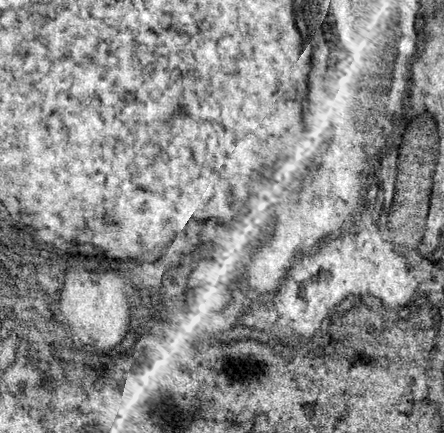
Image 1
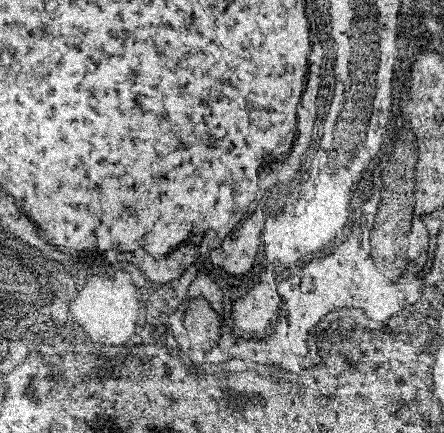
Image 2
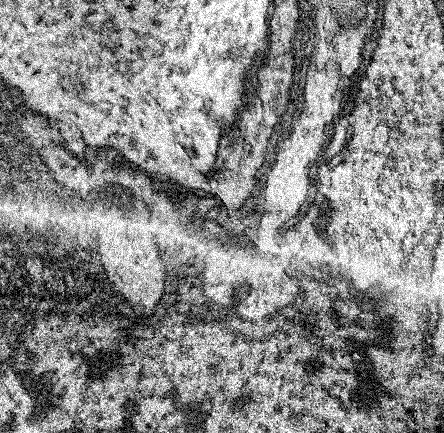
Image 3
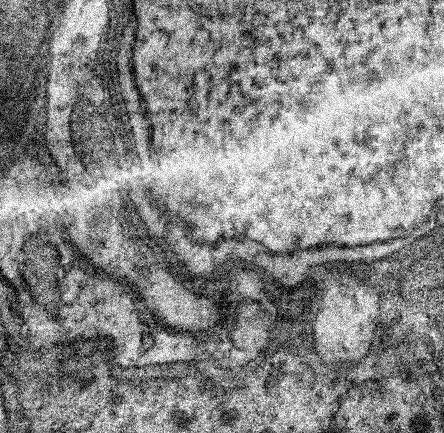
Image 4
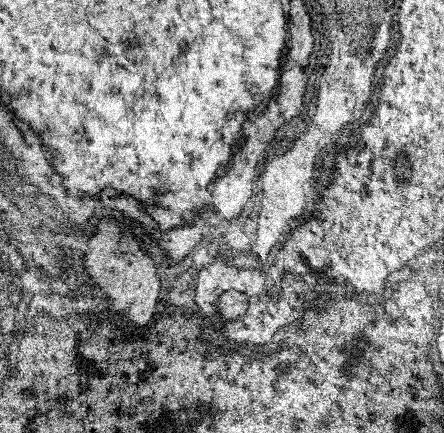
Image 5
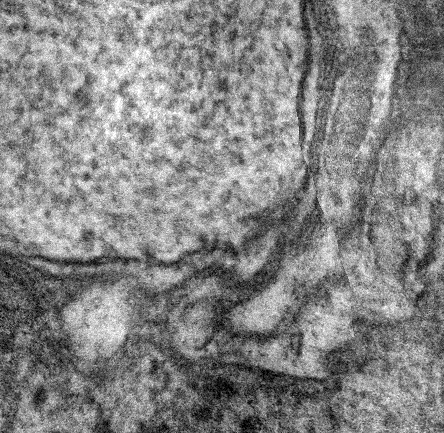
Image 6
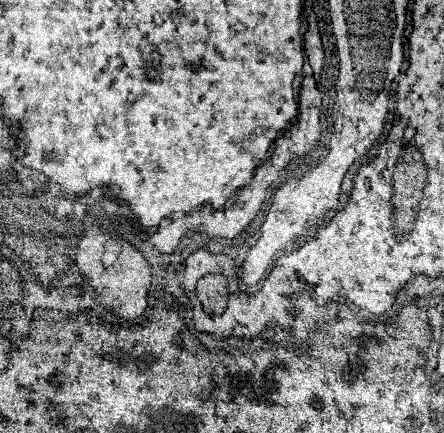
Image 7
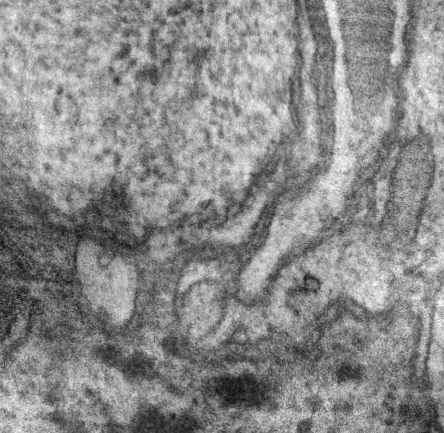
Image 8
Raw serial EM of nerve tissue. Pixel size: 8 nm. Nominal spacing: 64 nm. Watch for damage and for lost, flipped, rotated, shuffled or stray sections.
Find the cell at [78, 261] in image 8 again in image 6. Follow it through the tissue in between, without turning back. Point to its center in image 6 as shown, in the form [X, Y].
[97, 321]

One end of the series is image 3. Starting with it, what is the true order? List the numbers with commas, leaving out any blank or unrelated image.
3, 5, 7, 8, 1, 2, 6, 4

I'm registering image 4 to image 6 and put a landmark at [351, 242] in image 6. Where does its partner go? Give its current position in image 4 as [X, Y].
[80, 263]

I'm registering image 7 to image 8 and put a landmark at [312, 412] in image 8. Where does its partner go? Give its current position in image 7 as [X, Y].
[313, 411]

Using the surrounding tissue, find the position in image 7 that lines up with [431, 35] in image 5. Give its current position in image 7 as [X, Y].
[436, 59]

